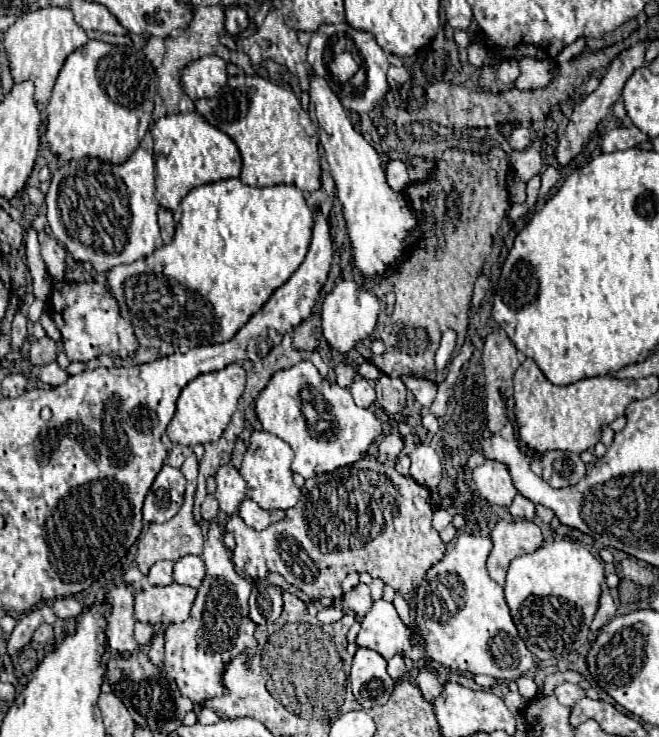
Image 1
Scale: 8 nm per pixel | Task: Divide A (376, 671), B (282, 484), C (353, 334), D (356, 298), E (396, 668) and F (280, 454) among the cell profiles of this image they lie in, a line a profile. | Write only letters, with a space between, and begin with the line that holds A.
A
B F
C D
E

